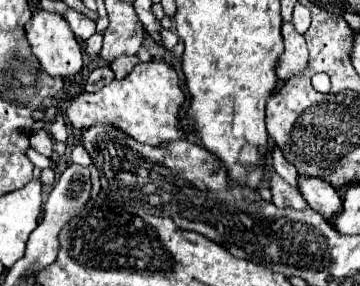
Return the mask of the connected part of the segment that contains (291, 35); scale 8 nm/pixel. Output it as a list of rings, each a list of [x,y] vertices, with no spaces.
[[[282,23],[282,37],[284,53],[280,55],[276,75],[280,81],[288,81],[290,77],[304,73],[304,67],[308,67],[308,49],[304,37],[294,29],[292,23]]]

